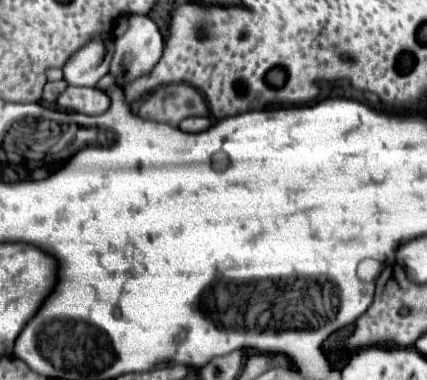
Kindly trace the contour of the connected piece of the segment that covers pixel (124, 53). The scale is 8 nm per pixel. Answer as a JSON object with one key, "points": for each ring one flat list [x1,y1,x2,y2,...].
{"points":[[131,16,127,32,115,40,115,52,109,74,117,86,125,86,143,74,149,74,163,54,159,28,147,16]]}

